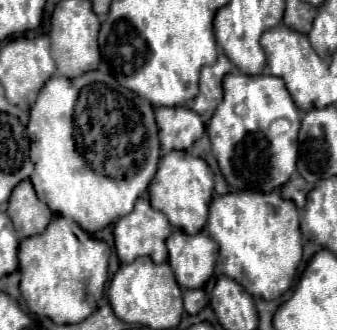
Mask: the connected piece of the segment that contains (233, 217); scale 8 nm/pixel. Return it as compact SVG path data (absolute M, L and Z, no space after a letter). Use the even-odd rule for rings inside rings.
M229 193L215 197L205 233L219 245L225 275L243 285L249 295L271 301L291 287L303 255L299 211L293 201L285 201L279 193Z

